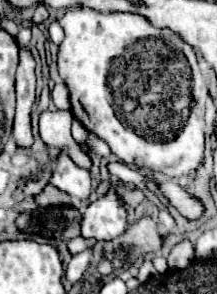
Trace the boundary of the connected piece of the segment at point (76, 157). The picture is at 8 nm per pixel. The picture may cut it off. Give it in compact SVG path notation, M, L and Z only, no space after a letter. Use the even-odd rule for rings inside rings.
M43 111L39 119L41 139L49 147L57 147L63 153L67 153L77 167L83 167L89 171L93 165L93 159L87 153L87 149L83 149L83 145L79 145L71 137L71 119L73 119L71 111Z

